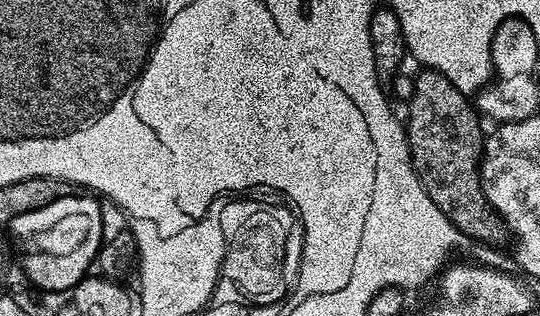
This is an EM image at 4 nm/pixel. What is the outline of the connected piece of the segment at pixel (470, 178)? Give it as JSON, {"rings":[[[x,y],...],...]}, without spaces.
{"rings":[[[427,69],[415,74],[414,92],[408,102],[410,108],[410,123],[405,124],[406,137],[410,149],[410,158],[414,165],[414,172],[418,180],[424,185],[428,197],[436,201],[436,209],[448,217],[451,225],[463,236],[470,239],[479,239],[482,243],[502,243],[508,239],[508,232],[501,217],[486,200],[482,188],[482,152],[484,150],[484,130],[478,124],[479,112],[475,104],[468,100],[467,92],[458,88],[443,71]]]}

